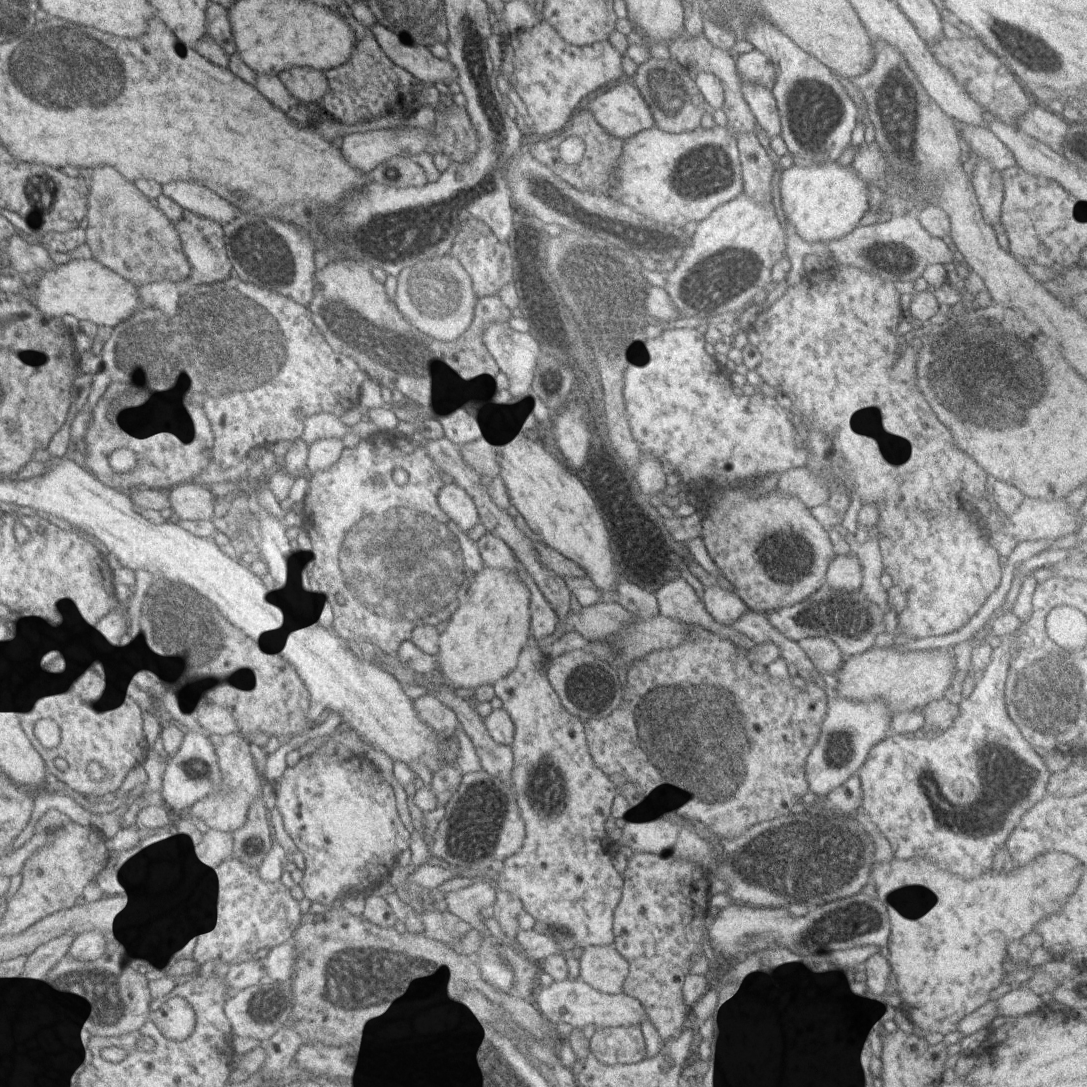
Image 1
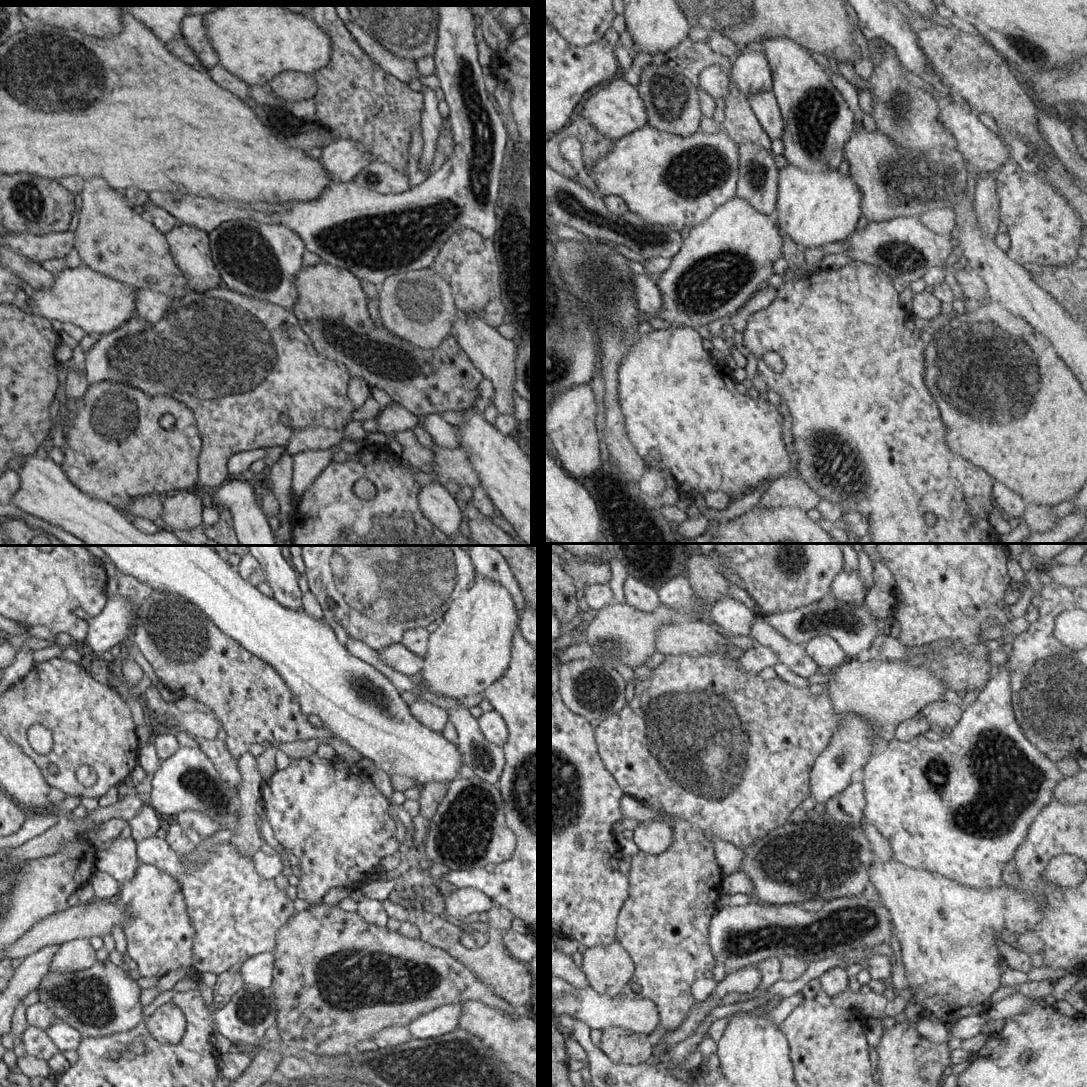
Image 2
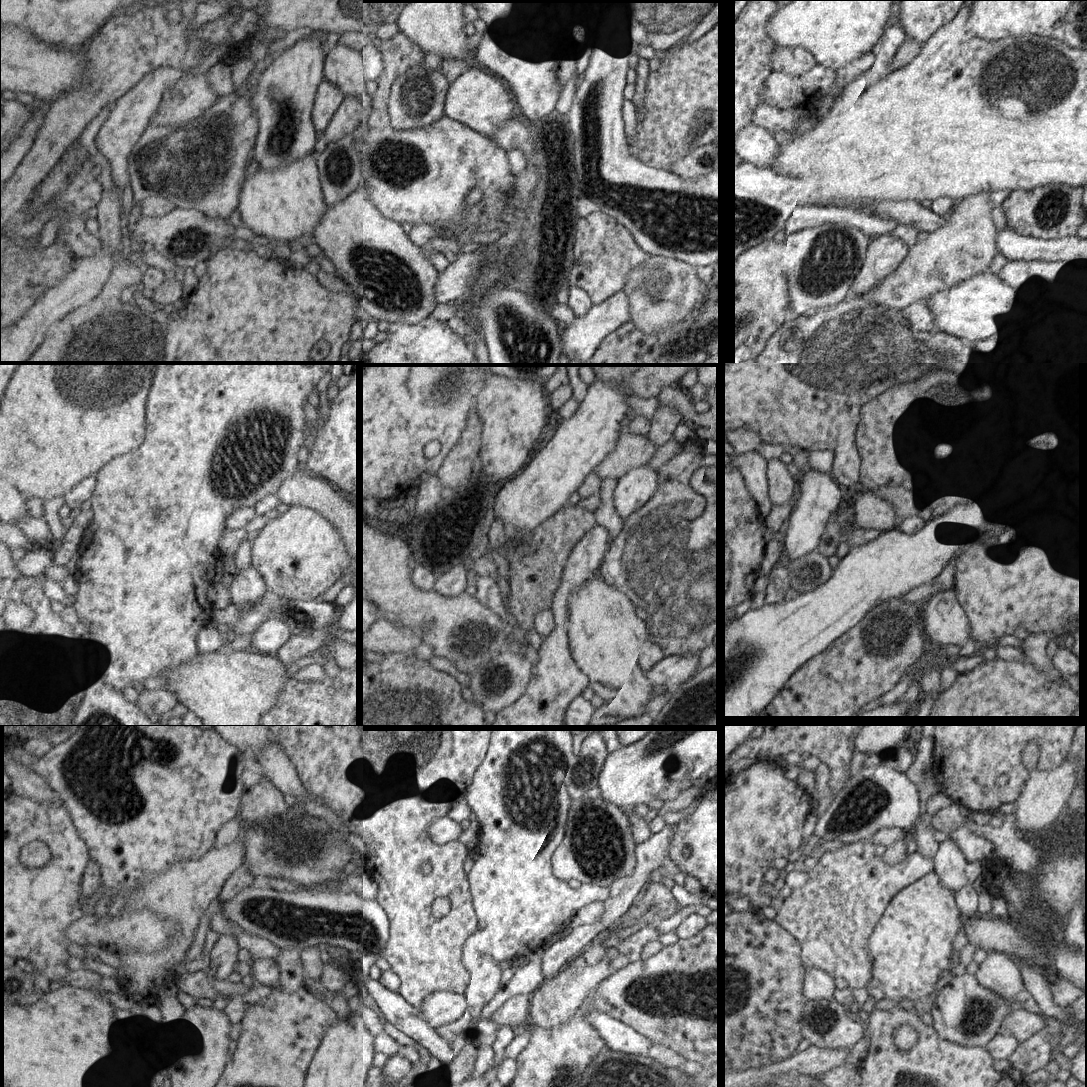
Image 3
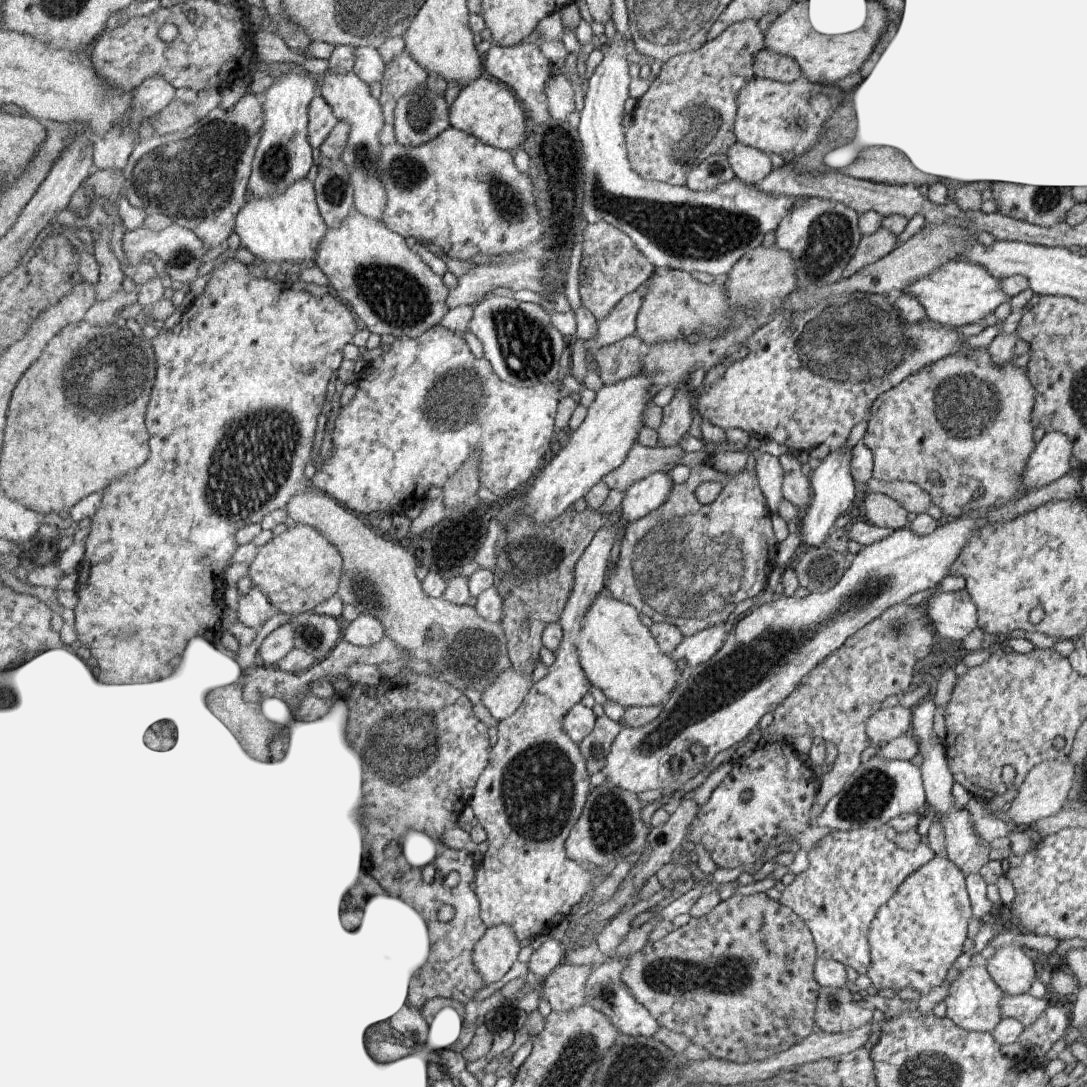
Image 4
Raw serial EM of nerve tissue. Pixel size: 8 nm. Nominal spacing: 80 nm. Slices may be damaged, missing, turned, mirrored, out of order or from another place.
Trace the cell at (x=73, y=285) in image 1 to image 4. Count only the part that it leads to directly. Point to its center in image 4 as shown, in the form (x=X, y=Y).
(x=960, y=293)

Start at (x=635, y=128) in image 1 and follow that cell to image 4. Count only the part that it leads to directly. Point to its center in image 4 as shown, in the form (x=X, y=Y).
(x=483, y=109)

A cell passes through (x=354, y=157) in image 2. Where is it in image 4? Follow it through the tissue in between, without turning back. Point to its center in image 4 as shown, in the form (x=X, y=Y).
(x=749, y=165)

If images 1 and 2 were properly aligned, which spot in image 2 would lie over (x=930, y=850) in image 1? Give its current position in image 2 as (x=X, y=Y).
(x=938, y=851)

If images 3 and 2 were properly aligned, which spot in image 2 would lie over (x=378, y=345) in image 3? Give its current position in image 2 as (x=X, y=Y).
(x=708, y=354)

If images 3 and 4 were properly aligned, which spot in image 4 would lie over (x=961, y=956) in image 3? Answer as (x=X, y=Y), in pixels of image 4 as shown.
(x=969, y=942)

